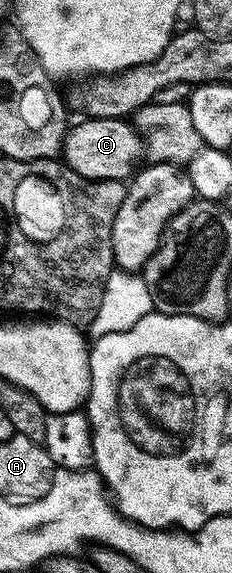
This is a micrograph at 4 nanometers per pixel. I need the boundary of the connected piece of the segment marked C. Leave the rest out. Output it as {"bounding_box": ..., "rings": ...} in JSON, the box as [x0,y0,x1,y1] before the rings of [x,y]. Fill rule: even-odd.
{"bounding_box":[63,117,146,181],"rings":[[[86,117],[83,123],[69,128],[63,146],[64,162],[85,179],[116,179],[126,181],[143,166],[146,141],[133,122],[126,119]]]}

